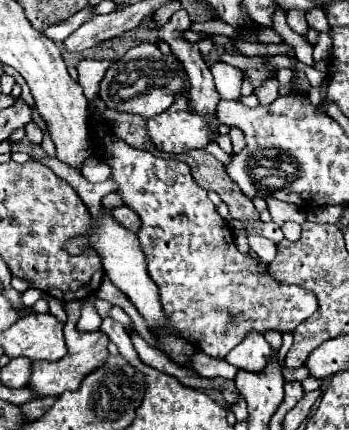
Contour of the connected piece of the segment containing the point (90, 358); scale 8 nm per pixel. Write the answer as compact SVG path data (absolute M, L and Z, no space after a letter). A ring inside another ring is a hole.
M80 301L65 303L65 311L68 320L64 328L64 336L67 347L67 356L57 360L57 362L33 362L33 376L29 380L29 388L37 392L37 396L59 396L65 390L77 390L77 386L83 382L85 376L89 376L93 370L105 366L109 358L109 336L101 330L97 332L77 332L76 323L80 318Z

